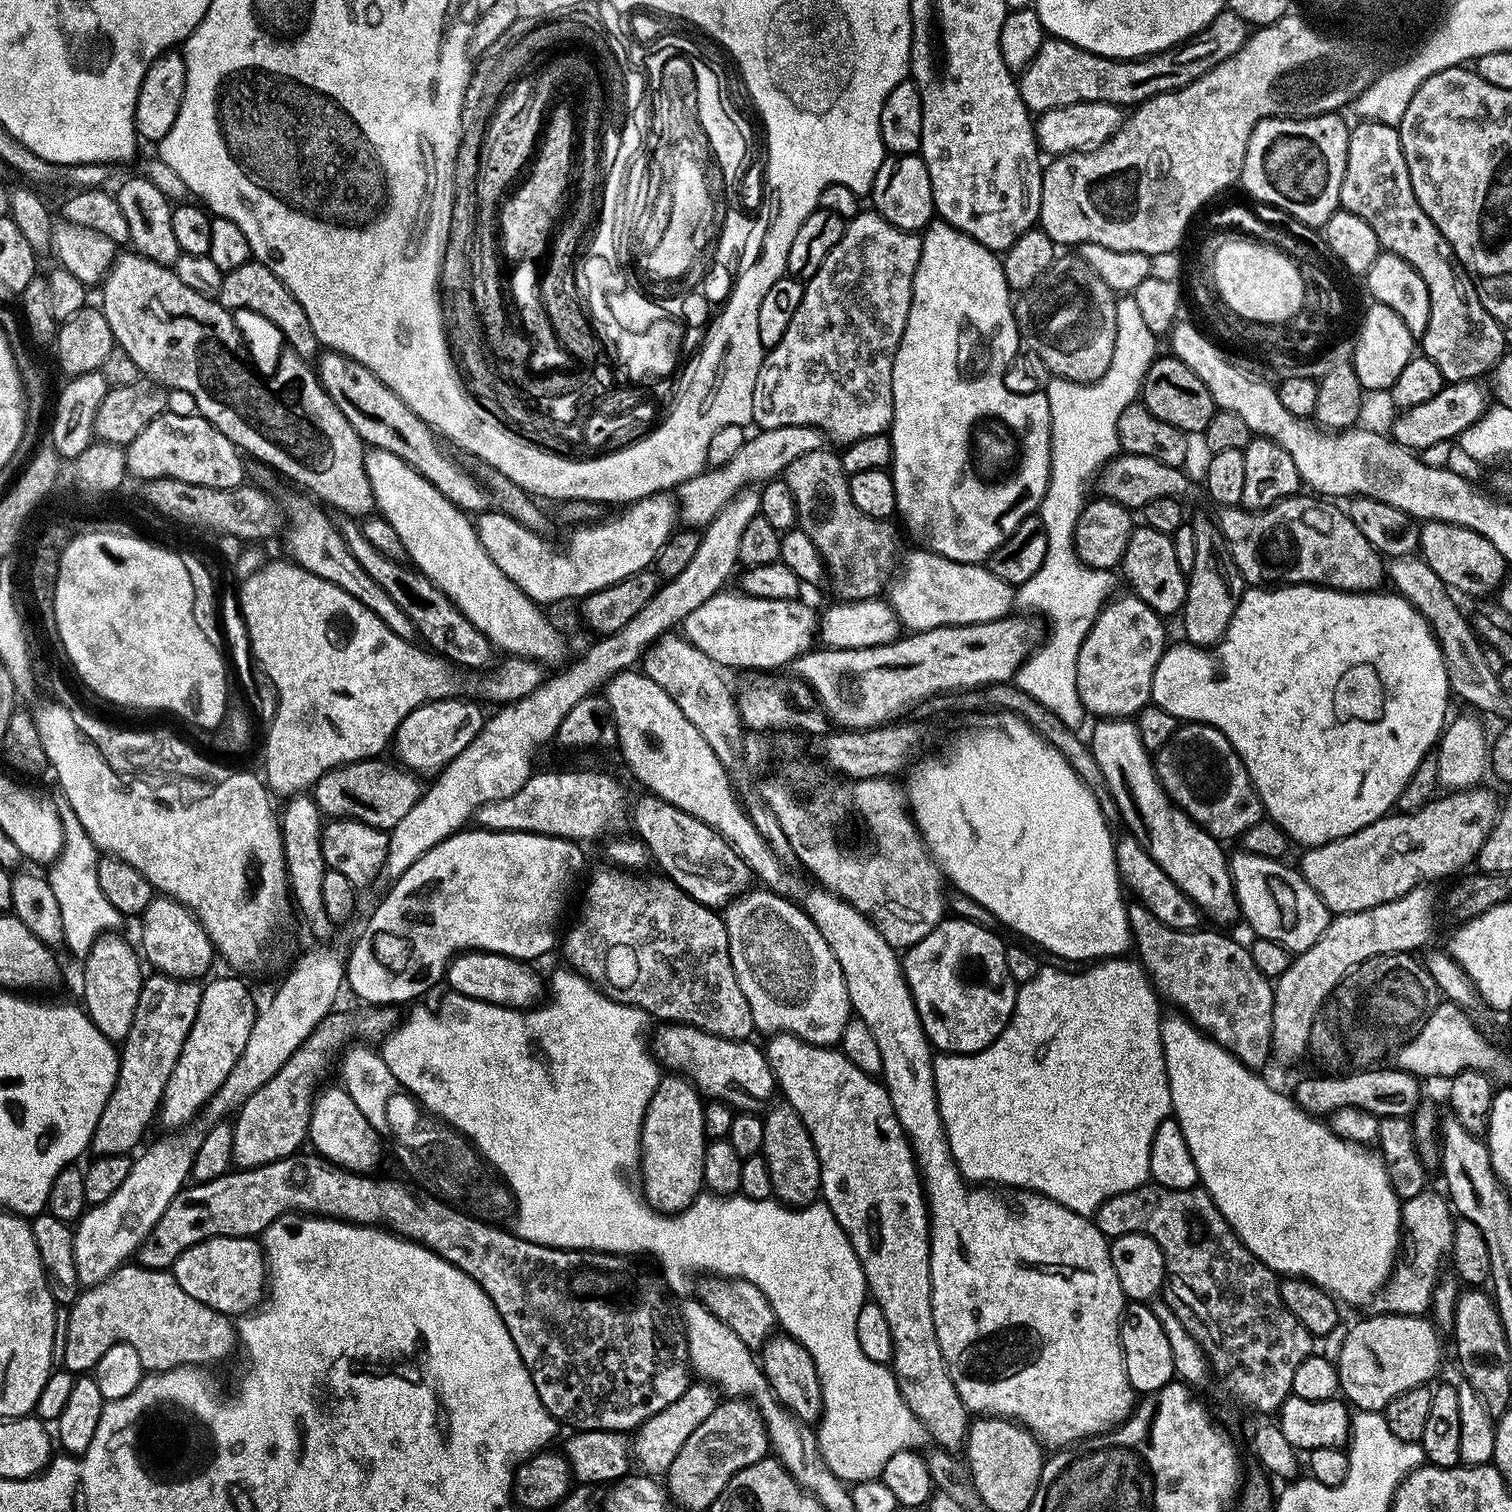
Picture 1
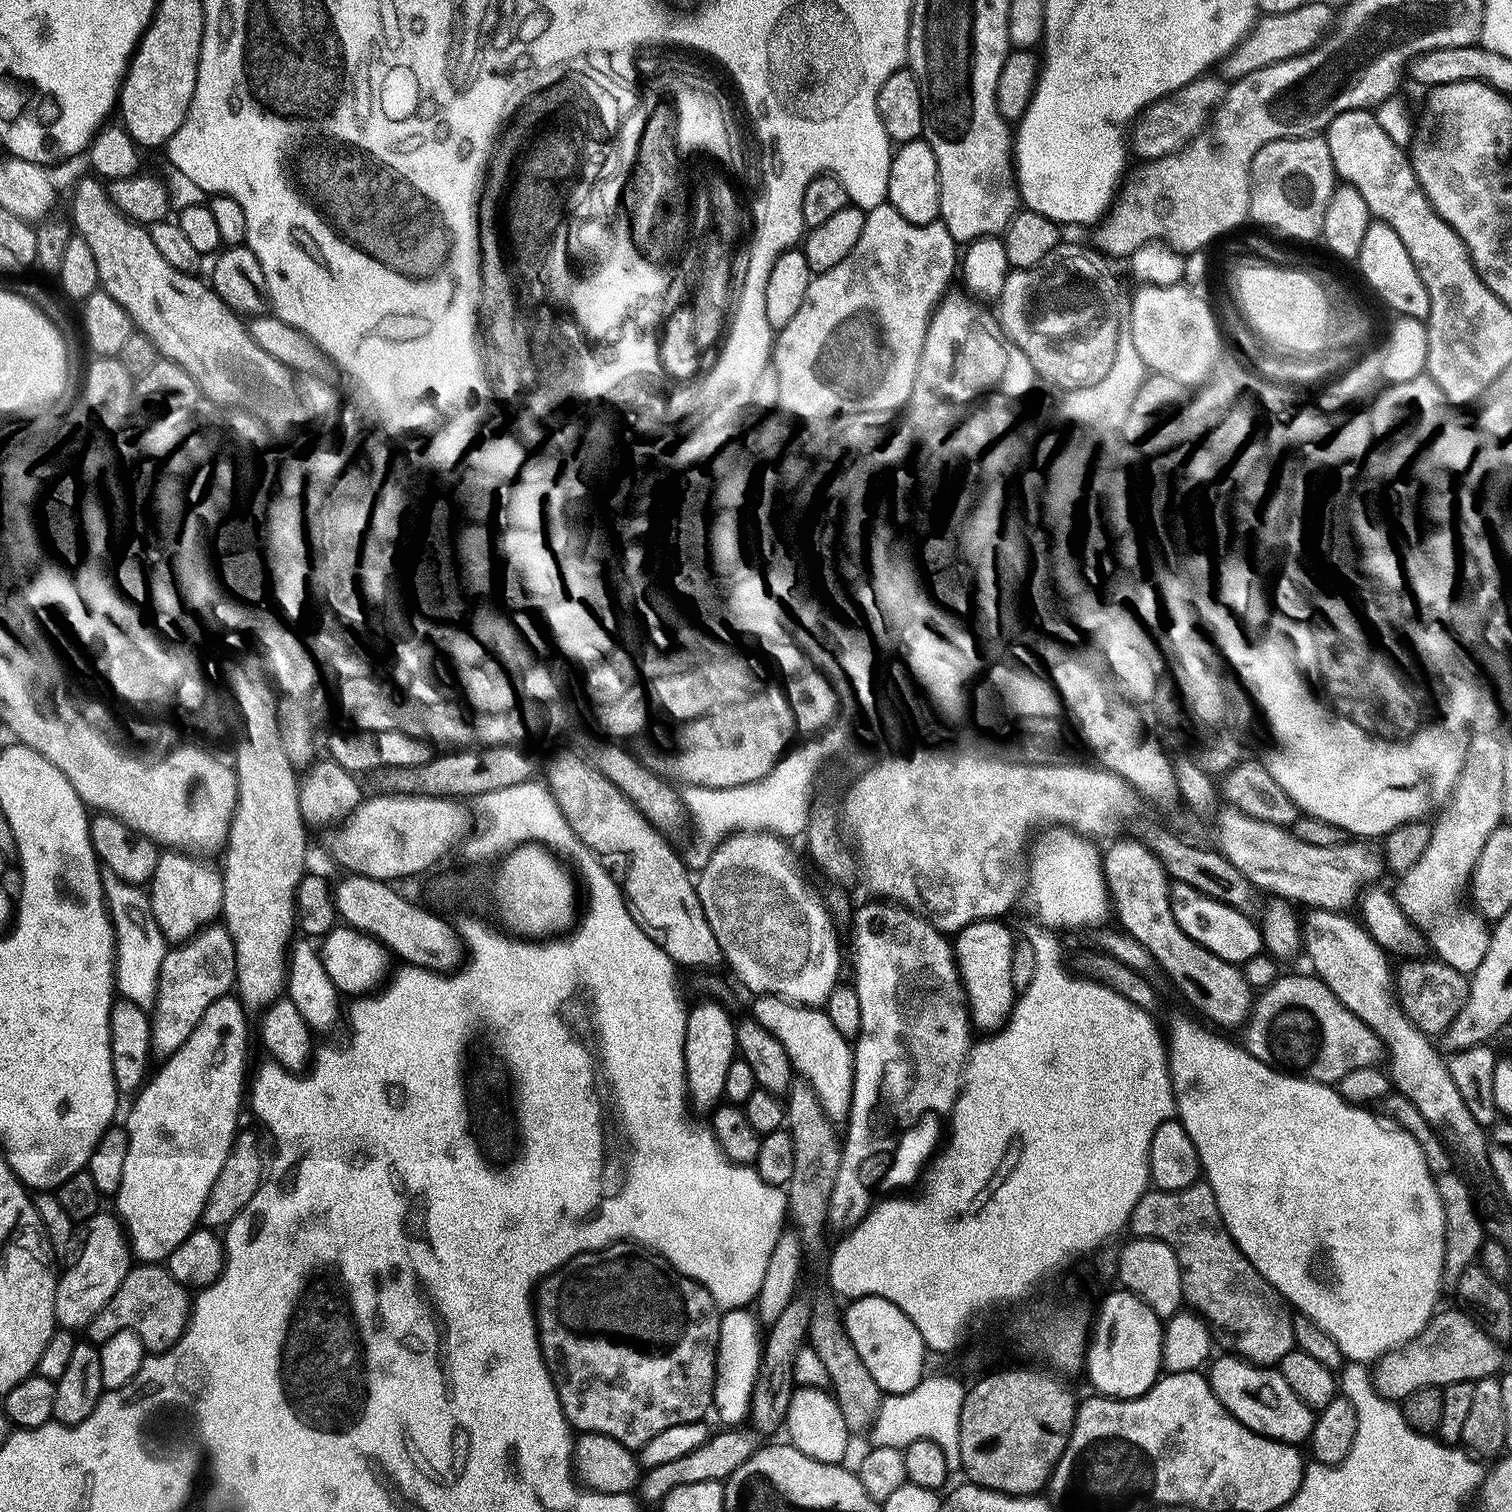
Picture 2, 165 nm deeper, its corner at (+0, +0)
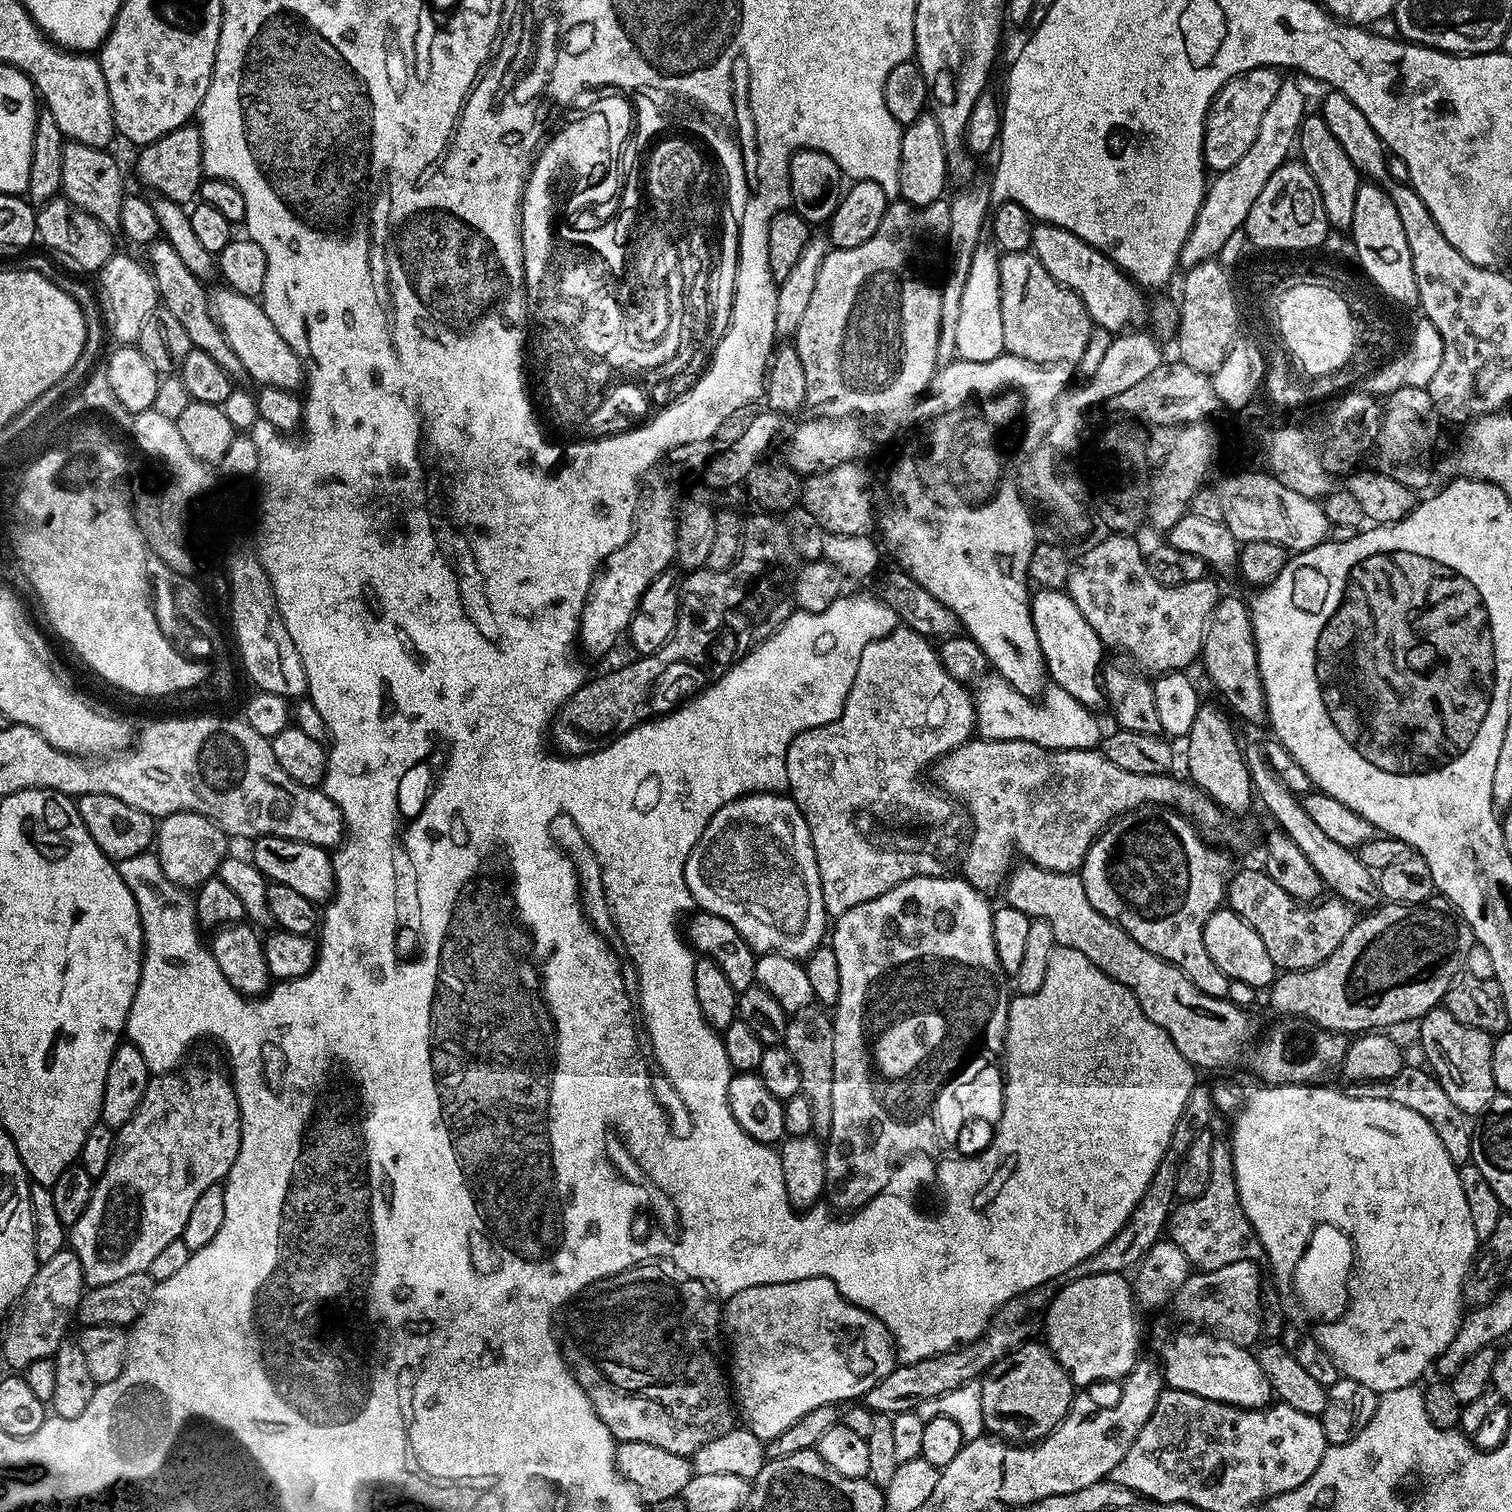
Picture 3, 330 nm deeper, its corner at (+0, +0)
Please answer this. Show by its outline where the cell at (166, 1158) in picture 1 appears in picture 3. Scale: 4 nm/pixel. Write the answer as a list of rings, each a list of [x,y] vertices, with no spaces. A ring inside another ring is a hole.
[[[65,1250],[54,1254],[54,1258],[43,1261],[36,1269],[36,1276],[32,1280],[32,1287],[26,1293],[23,1303],[24,1314],[20,1318],[16,1329],[12,1332],[12,1341],[4,1352],[4,1360],[9,1369],[25,1370],[36,1359],[55,1357],[60,1345],[65,1343],[68,1332],[68,1315],[72,1308],[79,1309],[82,1297],[85,1295],[84,1271],[80,1269],[80,1260],[76,1253]]]

